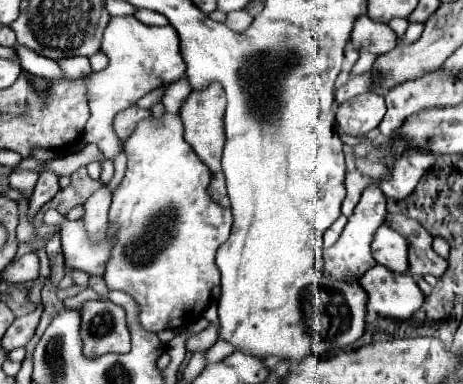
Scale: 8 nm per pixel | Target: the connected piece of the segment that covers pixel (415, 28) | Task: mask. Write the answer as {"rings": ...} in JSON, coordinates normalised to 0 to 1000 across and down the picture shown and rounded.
{"rings":[[[886,63],[886,68],[881,68],[881,78],[877,78],[877,94],[868,94],[868,99],[864,99],[864,115],[877,115],[877,120],[881,120],[886,109],[898,109],[898,104],[907,99],[911,73],[916,73],[911,63]]]}

